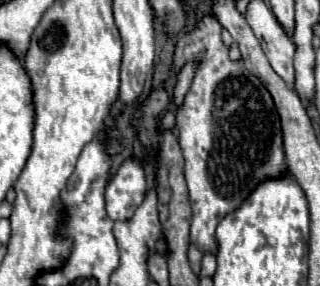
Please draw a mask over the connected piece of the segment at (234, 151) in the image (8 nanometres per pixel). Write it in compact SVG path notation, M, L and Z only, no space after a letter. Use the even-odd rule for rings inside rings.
M207 16L197 26L179 36L175 52L173 52L173 72L179 72L185 62L199 60L199 70L193 78L193 84L185 96L181 112L177 114L177 130L179 130L179 144L185 158L185 180L189 188L193 220L191 220L191 244L199 248L201 254L217 254L217 240L215 228L217 224L231 212L235 212L249 194L265 180L281 178L289 174L283 140L281 140L281 124L279 114L275 110L273 98L251 72L247 72L243 60L233 62L229 58L229 50L221 40L221 24Z

